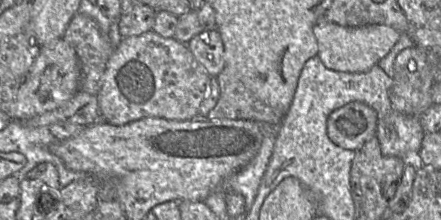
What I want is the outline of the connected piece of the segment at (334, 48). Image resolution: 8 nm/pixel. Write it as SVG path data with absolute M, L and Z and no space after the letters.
M319 22L313 28L318 43L317 56L326 68L349 73L363 73L383 59L398 42L401 33L387 25L343 27L335 23Z

